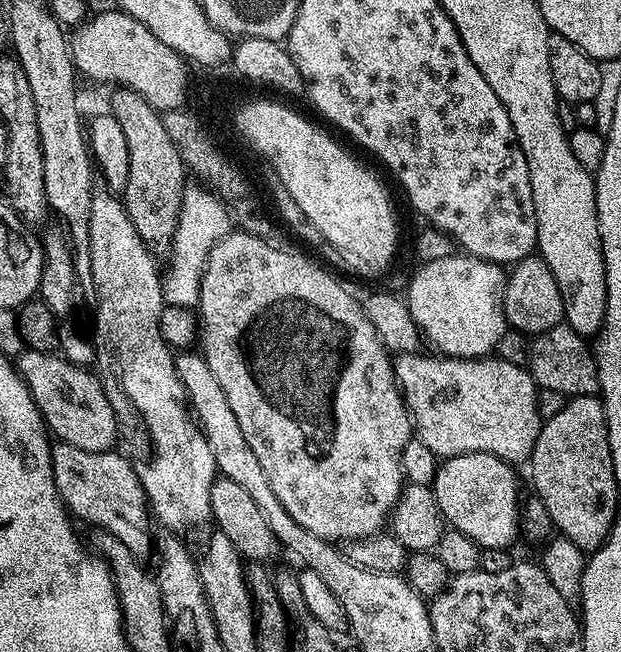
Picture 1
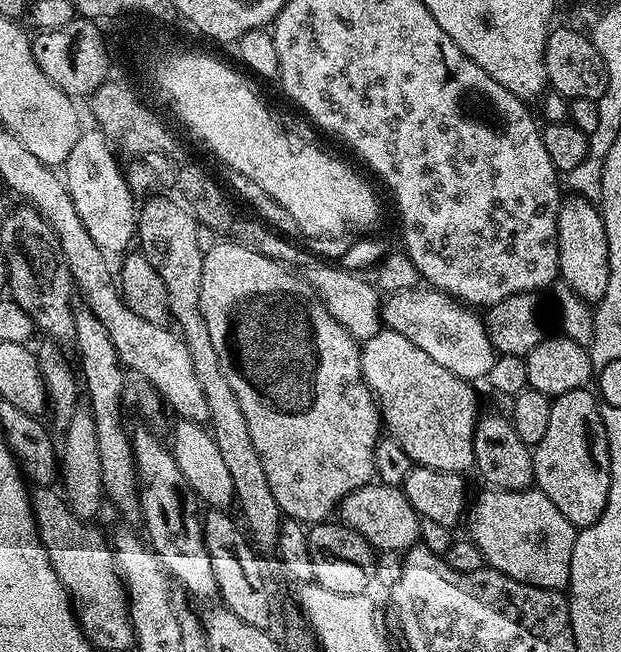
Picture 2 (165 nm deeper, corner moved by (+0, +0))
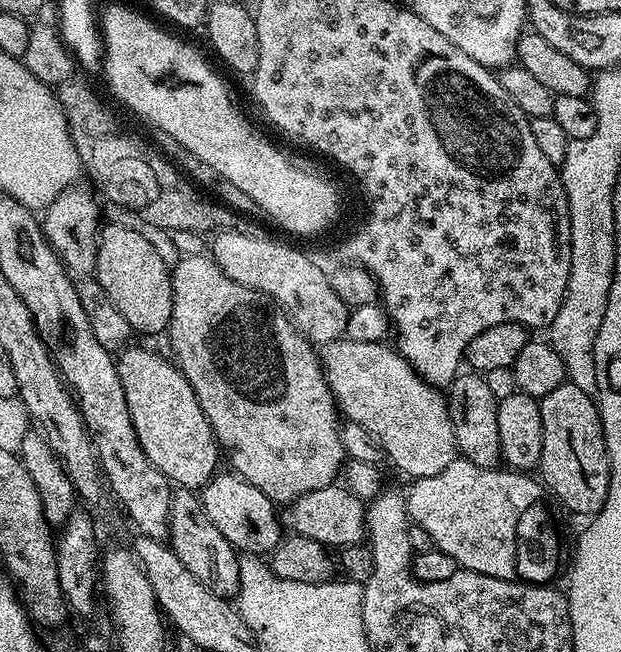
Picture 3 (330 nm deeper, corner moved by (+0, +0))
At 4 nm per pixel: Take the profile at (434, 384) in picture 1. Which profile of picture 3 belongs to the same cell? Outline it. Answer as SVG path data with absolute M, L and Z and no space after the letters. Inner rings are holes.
M341 338L323 345L319 357L324 376L328 380L328 389L336 399L337 409L348 420L358 422L358 426L366 426L366 430L370 430L383 455L392 459L392 464L398 471L405 472L408 478L433 476L446 470L446 466L450 466L450 462L457 459L456 439L452 420L448 417L445 393L415 372L410 362L406 362L406 358L402 358L395 347L384 342L375 344Z

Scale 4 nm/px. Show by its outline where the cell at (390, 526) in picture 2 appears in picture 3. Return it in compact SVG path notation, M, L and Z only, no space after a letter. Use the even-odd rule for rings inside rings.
M333 482L325 488L310 490L293 500L282 512L282 524L295 535L314 538L319 544L336 550L349 544L363 544L366 540L366 504L347 487Z

